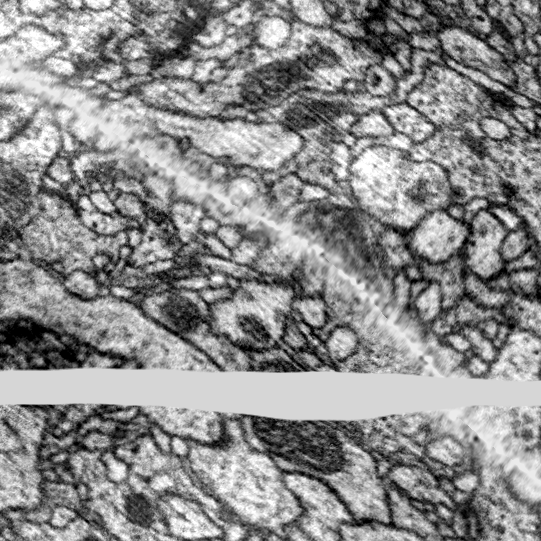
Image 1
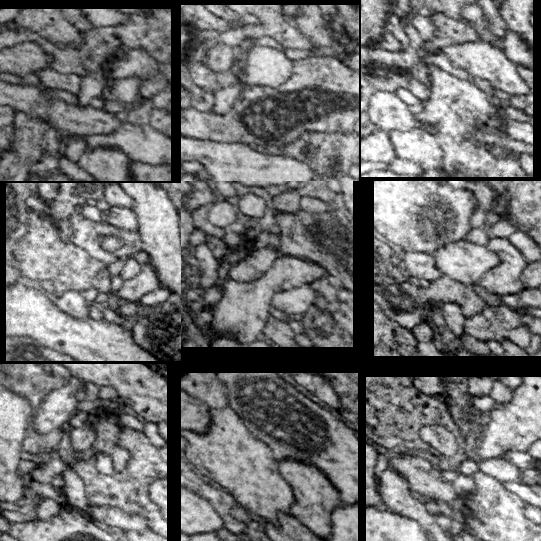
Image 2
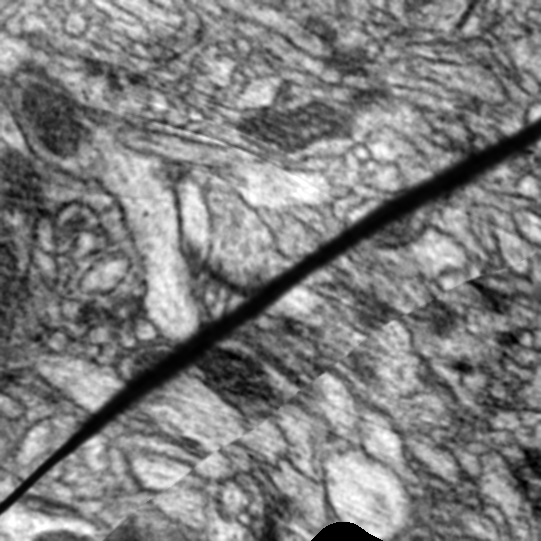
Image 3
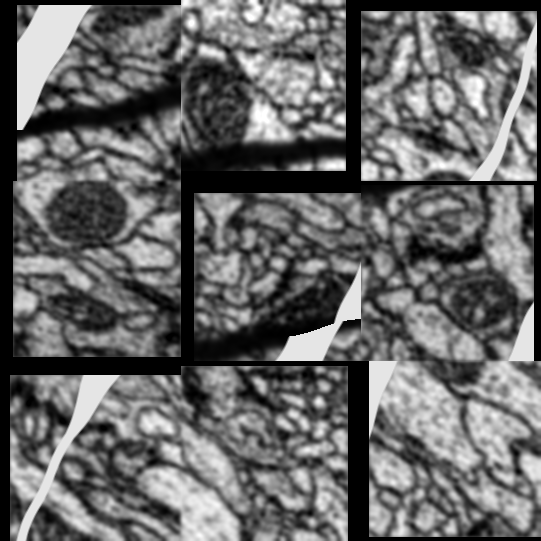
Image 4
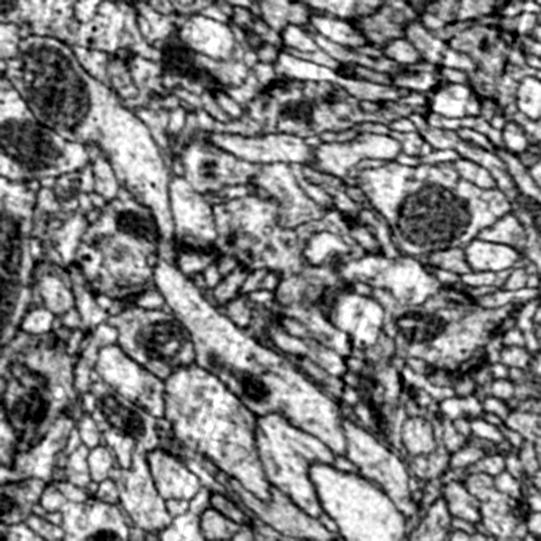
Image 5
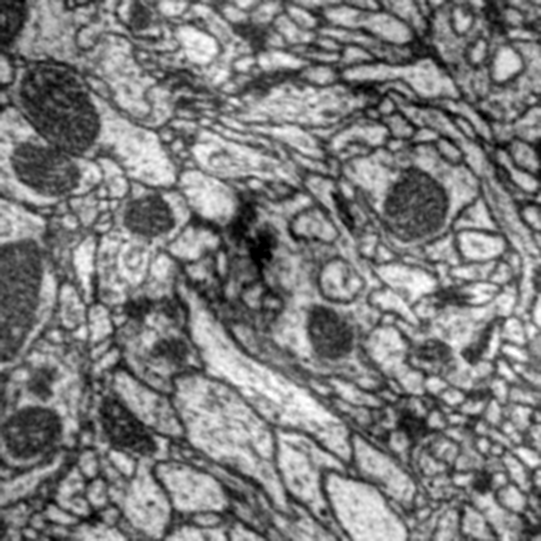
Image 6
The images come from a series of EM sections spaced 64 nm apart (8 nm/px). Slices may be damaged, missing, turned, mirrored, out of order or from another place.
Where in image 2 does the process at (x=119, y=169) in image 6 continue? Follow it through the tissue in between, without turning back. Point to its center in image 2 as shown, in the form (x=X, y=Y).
(x=126, y=219)

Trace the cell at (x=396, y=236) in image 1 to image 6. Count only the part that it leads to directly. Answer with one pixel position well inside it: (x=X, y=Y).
(x=443, y=250)

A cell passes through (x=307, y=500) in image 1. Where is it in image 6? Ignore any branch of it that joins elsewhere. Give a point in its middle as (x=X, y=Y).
(x=302, y=459)

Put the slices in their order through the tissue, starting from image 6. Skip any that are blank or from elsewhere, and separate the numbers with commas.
6, 5, 4, 3, 2, 1

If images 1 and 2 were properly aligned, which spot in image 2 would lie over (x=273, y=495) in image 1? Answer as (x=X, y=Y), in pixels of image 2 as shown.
(x=274, y=488)

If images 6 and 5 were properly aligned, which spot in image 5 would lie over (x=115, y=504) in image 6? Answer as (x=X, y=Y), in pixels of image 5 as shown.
(x=112, y=484)

